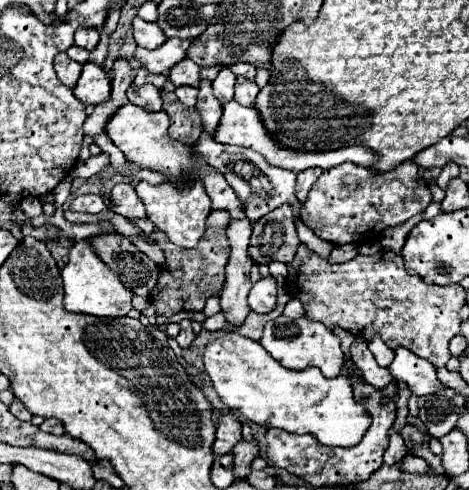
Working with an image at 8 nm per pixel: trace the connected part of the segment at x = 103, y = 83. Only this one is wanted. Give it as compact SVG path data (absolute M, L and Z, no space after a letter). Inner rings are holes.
M86 62L82 66L82 76L74 88L74 96L84 104L102 104L110 96L110 78L106 76L104 68Z

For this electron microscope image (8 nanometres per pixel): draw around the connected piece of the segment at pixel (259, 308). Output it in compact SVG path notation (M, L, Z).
M262 278L256 282L248 294L250 310L258 314L266 314L276 306L276 282L274 278Z

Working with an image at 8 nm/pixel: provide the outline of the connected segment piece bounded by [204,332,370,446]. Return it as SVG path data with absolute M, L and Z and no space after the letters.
M226 332L214 342L206 344L204 348L204 368L206 374L210 376L220 400L230 408L230 410L240 410L242 416L246 416L250 422L262 424L262 426L272 426L272 428L282 428L292 434L314 434L322 444L326 446L354 446L362 440L362 432L368 430L370 420L368 412L360 408L360 404L354 402L352 398L352 386L348 376L338 376L338 378L324 378L318 368L308 368L304 372L292 372L284 368L280 362L276 362L256 340L246 338L238 332Z

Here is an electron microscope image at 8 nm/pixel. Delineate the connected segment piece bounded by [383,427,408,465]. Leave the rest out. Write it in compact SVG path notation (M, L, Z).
M390 428L390 442L388 448L384 452L383 462L388 465L396 464L401 461L408 453L403 438Z

